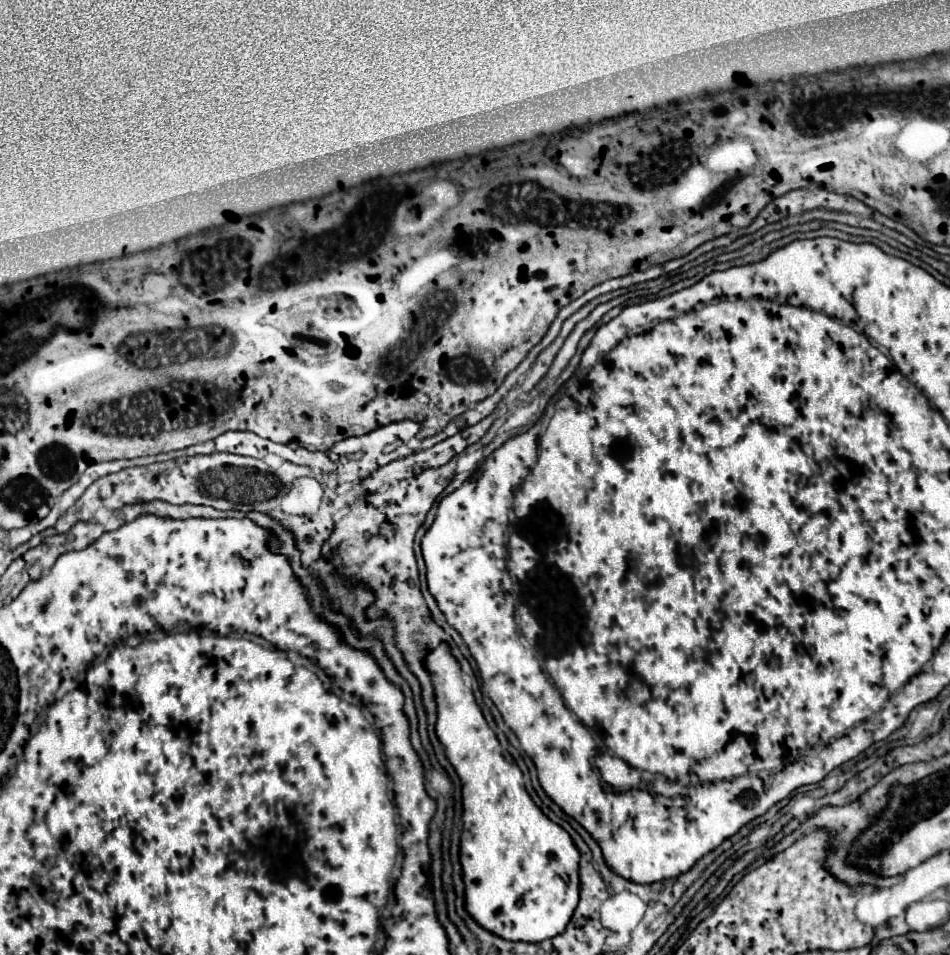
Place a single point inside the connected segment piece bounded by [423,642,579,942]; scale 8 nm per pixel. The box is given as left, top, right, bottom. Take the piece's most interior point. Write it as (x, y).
(521, 871)

